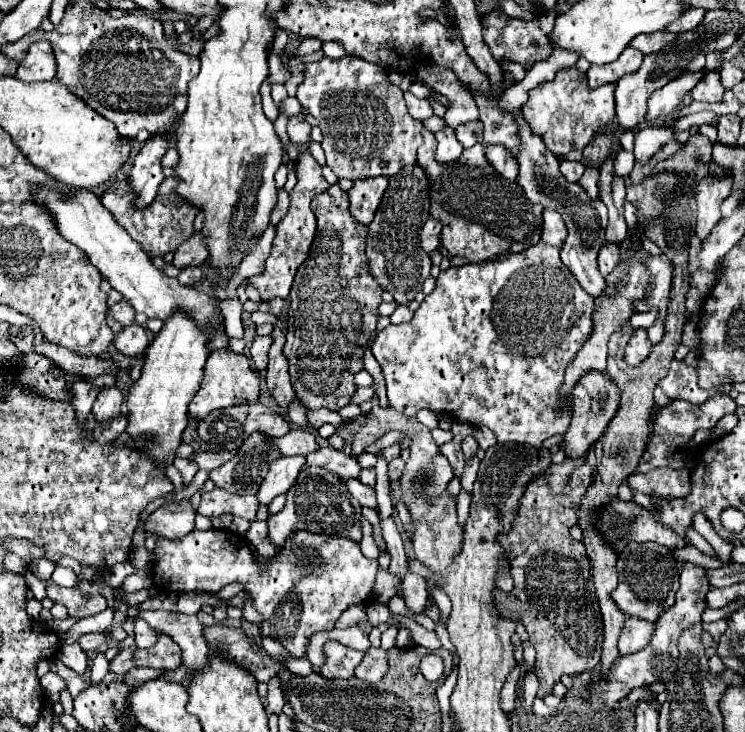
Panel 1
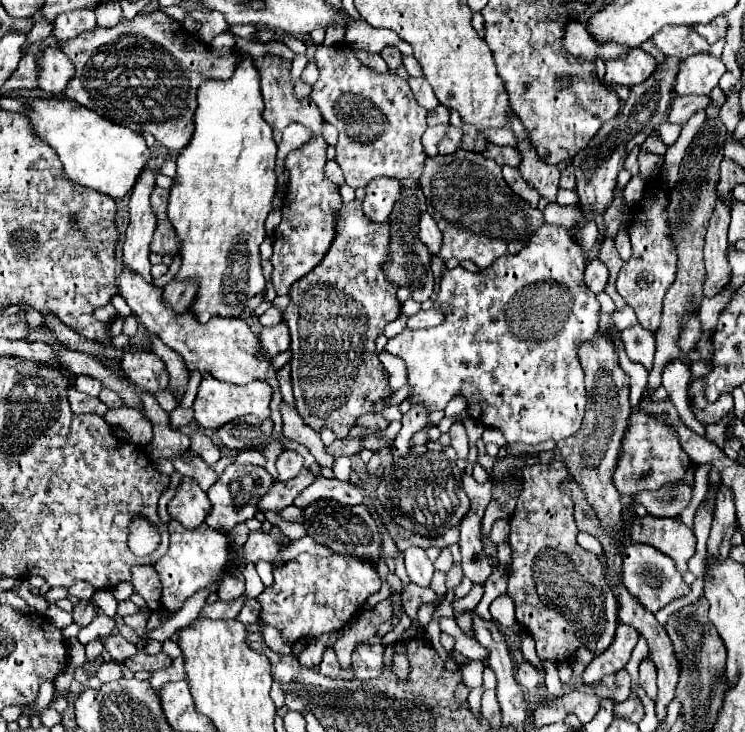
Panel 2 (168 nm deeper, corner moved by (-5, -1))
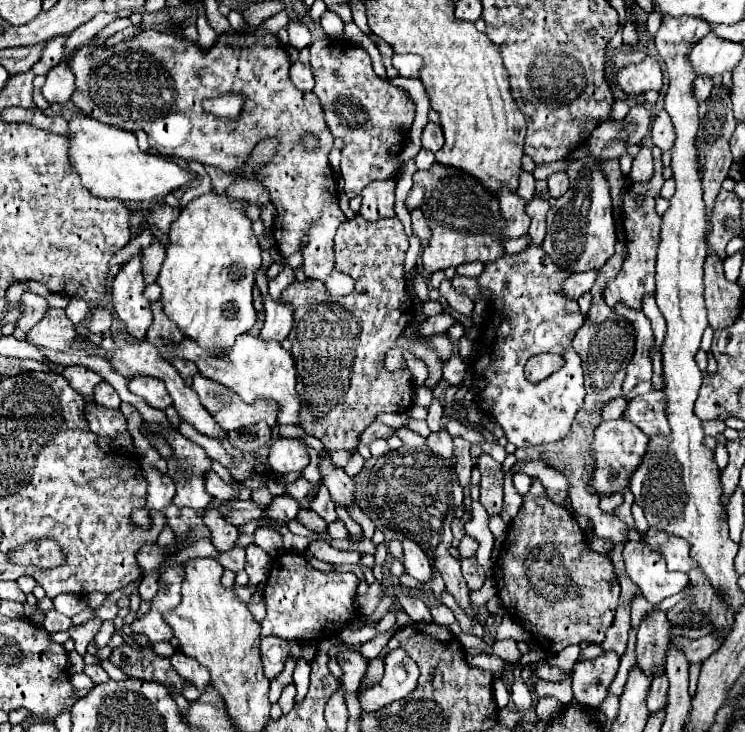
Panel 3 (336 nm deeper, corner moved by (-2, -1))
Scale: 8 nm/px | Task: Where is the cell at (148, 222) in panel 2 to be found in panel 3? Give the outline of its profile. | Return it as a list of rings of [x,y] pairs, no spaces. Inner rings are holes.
[[[142,252],[134,254],[118,270],[112,282],[112,302],[116,314],[126,324],[132,336],[144,336],[152,324],[150,300],[144,296],[144,276],[142,276]]]

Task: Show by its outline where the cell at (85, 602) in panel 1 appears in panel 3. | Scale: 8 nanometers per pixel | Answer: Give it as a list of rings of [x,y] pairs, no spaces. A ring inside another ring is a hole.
[[[88,620],[78,626],[70,626],[70,638],[76,642],[76,652],[84,656],[87,652],[88,642],[94,638],[94,634],[100,630],[100,620]]]

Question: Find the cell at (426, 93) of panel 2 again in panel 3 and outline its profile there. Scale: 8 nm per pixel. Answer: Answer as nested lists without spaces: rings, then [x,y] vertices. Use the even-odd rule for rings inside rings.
[[[394,56],[392,66],[398,70],[400,76],[420,78],[420,70],[424,66],[424,60],[420,60],[418,56]]]

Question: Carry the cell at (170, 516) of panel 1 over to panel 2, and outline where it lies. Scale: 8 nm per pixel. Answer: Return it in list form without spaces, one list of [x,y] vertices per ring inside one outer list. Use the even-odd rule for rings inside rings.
[[[183,476],[177,494],[169,502],[171,518],[181,522],[185,528],[193,530],[199,524],[203,524],[203,518],[209,508],[211,502],[207,502],[207,494],[199,488],[197,480]]]

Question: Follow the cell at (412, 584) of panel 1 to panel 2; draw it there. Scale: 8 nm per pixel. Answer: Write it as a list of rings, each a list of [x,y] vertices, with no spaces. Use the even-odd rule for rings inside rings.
[[[407,548],[403,552],[403,556],[405,556],[405,568],[407,568],[409,578],[419,586],[429,586],[435,568],[433,568],[433,562],[427,558],[425,550],[423,548]]]

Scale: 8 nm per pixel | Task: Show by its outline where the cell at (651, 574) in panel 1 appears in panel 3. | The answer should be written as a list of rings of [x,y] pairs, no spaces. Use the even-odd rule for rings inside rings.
[[[642,540],[628,542],[624,546],[626,574],[640,588],[642,596],[652,604],[660,604],[664,598],[682,592],[688,586],[688,574],[670,572],[662,554],[650,550]]]

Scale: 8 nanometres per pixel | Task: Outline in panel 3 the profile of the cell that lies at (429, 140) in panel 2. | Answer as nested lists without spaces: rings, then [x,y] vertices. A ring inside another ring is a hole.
[[[422,148],[422,150],[416,154],[416,168],[418,168],[418,170],[428,170],[432,164],[434,164],[434,154]]]

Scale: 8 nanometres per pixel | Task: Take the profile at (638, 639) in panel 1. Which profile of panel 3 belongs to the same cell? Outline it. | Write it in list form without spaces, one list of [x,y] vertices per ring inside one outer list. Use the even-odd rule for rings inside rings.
[[[604,652],[592,660],[578,662],[572,670],[574,698],[584,706],[600,706],[618,666],[620,656],[616,652]]]

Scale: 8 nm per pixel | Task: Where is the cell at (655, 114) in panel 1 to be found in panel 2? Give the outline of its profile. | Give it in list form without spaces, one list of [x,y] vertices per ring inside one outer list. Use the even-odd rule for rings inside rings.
[[[693,54],[687,60],[681,62],[677,82],[675,82],[675,94],[711,94],[711,90],[717,86],[719,78],[727,72],[721,58],[715,58],[713,54]]]

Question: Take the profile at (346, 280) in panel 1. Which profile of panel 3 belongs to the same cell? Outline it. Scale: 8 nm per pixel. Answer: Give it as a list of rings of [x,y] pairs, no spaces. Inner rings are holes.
[[[356,214],[340,226],[334,242],[335,269],[346,272],[354,280],[354,294],[332,296],[326,292],[326,286],[322,286],[320,280],[304,280],[292,282],[282,292],[282,300],[294,306],[294,326],[288,340],[292,342],[292,356],[296,362],[296,392],[302,402],[298,424],[306,434],[320,438],[326,450],[344,448],[354,452],[358,436],[374,422],[378,412],[406,412],[412,406],[414,388],[410,384],[410,372],[386,372],[382,368],[386,352],[394,348],[396,338],[414,320],[414,306],[406,292],[402,270],[408,238],[404,234],[402,222],[396,216],[368,222]]]

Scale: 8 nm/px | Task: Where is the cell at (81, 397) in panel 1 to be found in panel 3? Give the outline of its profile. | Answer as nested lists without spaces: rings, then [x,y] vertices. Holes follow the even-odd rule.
[[[68,366],[64,368],[64,378],[68,378],[70,386],[82,394],[86,400],[92,400],[92,394],[94,394],[94,386],[102,382],[100,374],[84,368],[84,366]]]

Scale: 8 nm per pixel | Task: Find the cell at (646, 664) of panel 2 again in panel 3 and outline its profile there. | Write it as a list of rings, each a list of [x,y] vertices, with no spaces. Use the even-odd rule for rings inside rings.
[[[650,612],[648,620],[640,622],[638,634],[636,634],[636,666],[648,674],[650,678],[664,676],[664,664],[666,664],[666,650],[668,650],[668,620],[664,612]]]

